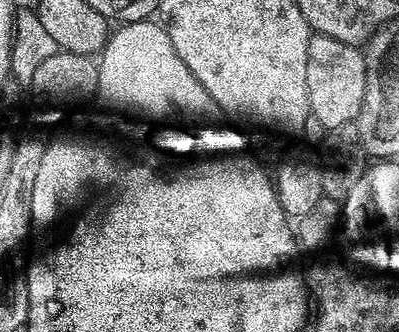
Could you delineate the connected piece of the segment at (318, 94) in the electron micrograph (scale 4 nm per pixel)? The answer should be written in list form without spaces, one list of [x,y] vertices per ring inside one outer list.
[[[320,34],[310,35],[307,46],[307,98],[309,110],[323,122],[326,130],[354,123],[359,110],[363,106],[365,93],[365,54],[358,45],[339,42],[339,38],[331,38]]]

